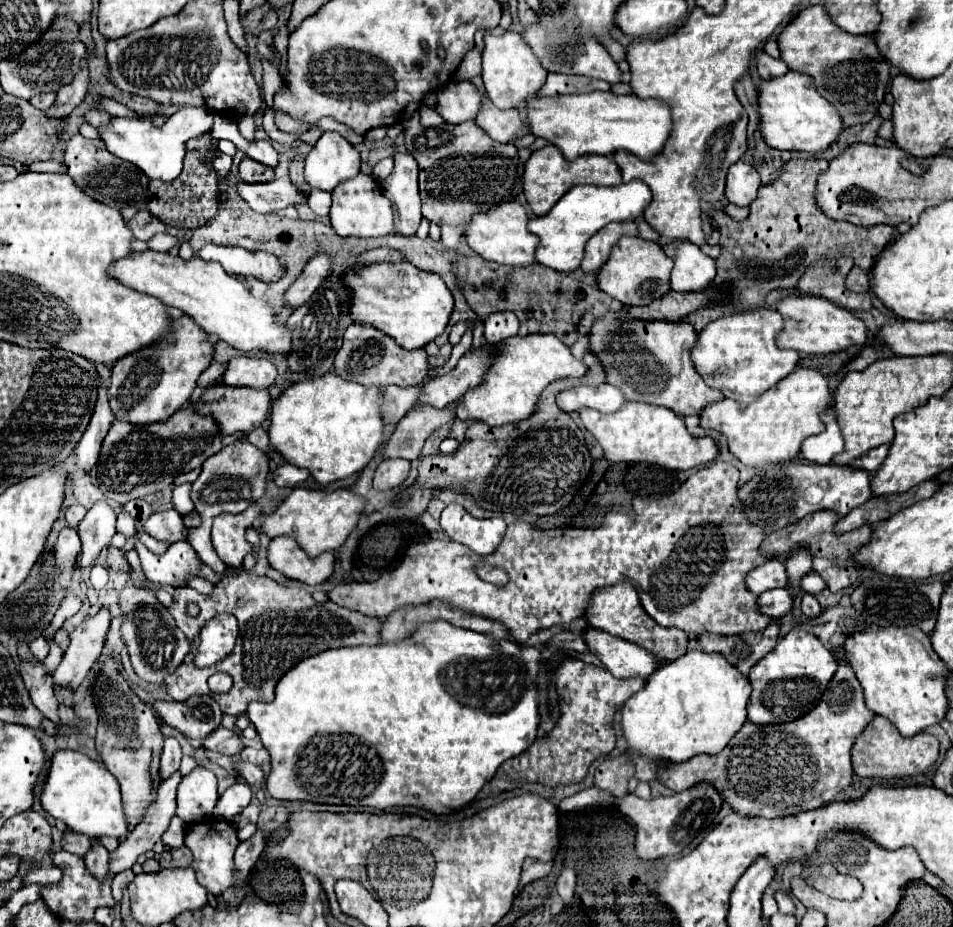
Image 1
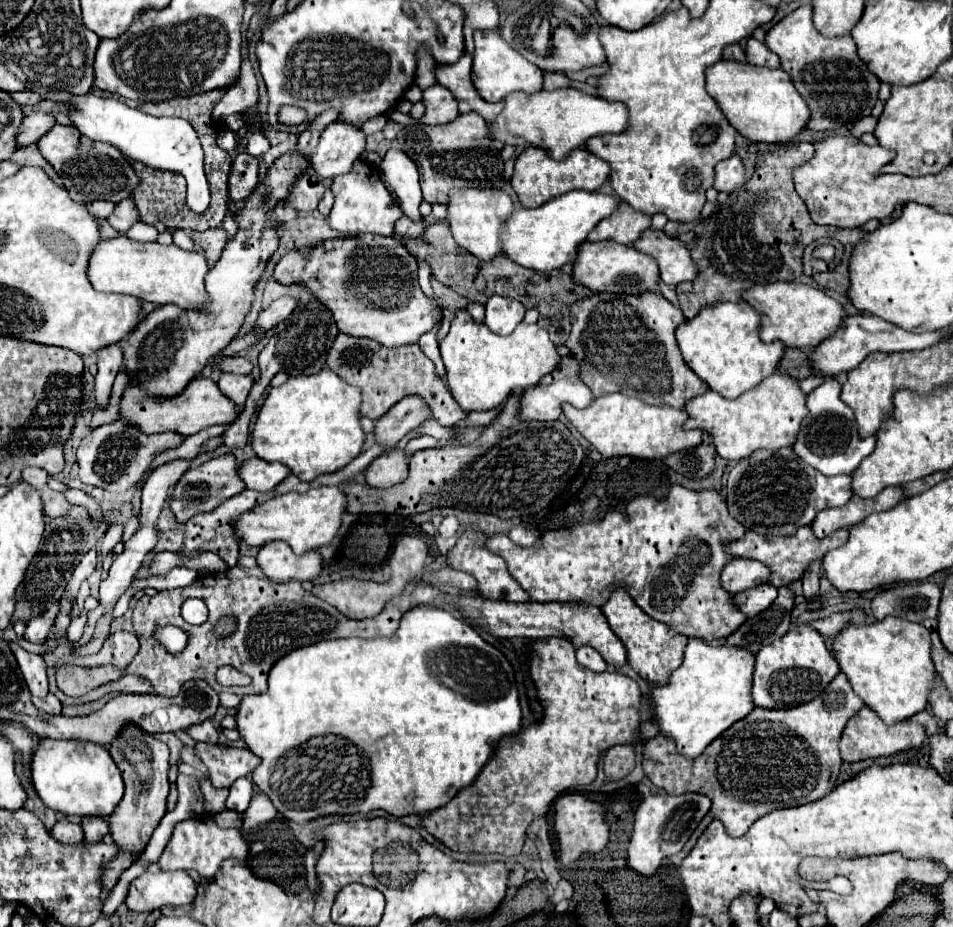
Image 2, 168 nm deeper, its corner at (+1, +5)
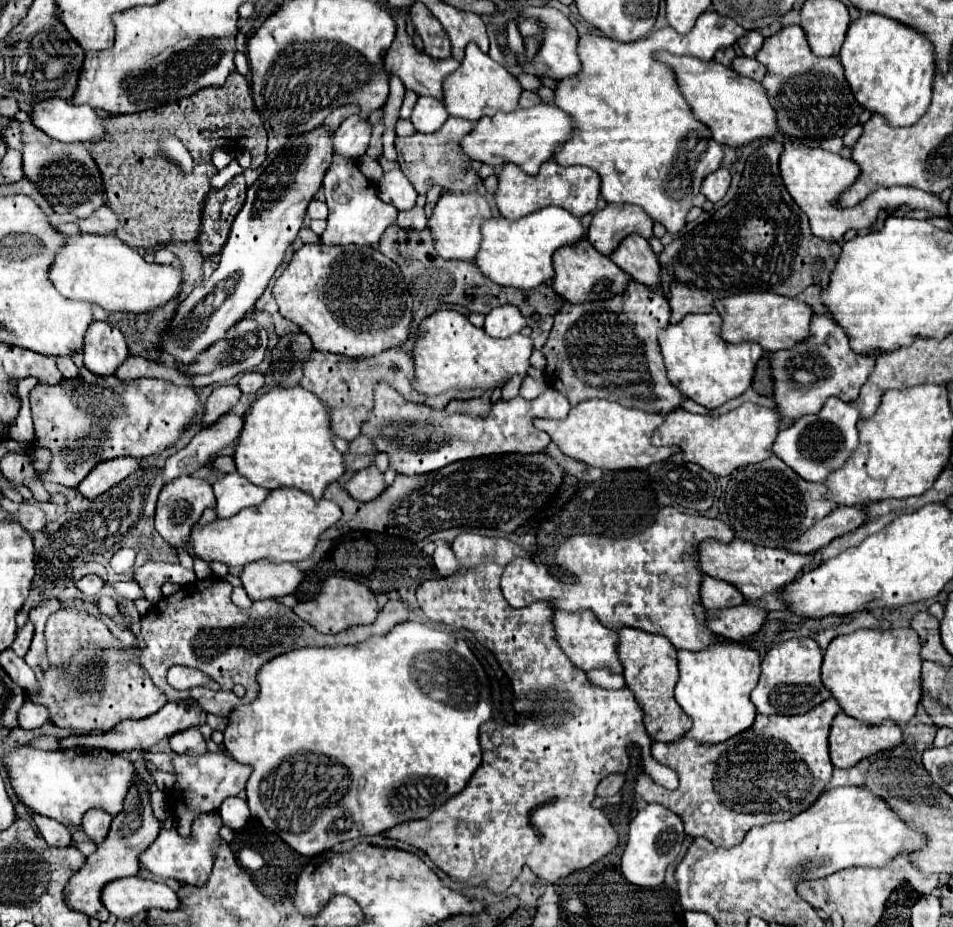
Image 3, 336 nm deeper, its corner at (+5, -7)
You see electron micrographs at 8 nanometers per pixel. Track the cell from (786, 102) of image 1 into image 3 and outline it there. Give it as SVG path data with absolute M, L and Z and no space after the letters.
M659 53L657 57L659 61L675 69L681 91L691 105L695 117L713 131L713 139L721 145L743 147L747 143L771 137L781 131L777 125L775 109L771 109L767 91L759 81L751 81L735 73L731 67L719 65L715 61L703 63L695 57L677 57L671 53Z

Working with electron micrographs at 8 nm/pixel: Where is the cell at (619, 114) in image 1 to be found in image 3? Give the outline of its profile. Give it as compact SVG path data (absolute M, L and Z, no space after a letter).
M535 105L531 109L515 109L511 113L495 113L493 117L481 117L475 129L461 139L463 151L481 163L503 165L517 163L525 173L537 175L541 163L551 161L557 149L573 135L573 121L569 113L563 113L557 105Z

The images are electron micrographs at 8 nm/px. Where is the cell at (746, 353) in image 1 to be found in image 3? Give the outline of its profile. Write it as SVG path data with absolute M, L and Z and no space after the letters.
M717 313L687 315L681 323L669 325L659 333L661 351L667 365L669 381L689 399L709 409L739 397L753 385L753 375L765 351L759 345L741 343L733 345L721 337L723 319Z

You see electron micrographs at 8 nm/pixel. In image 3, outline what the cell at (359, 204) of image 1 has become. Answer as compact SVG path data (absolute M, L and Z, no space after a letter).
M333 157L333 163L323 179L325 199L329 207L327 229L321 235L325 245L367 245L373 247L379 243L379 237L385 233L389 225L397 221L397 209L389 203L383 203L377 195L375 185L359 171L355 161L347 161L343 157Z

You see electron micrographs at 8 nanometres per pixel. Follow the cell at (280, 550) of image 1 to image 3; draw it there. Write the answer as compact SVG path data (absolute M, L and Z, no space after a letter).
M267 559L245 565L241 583L249 599L279 599L291 595L303 581L303 573L293 563L271 563Z

